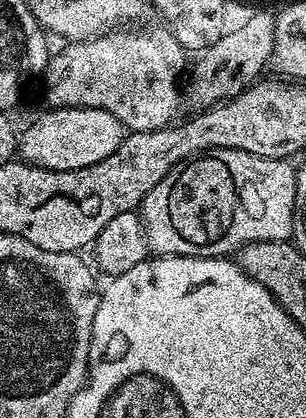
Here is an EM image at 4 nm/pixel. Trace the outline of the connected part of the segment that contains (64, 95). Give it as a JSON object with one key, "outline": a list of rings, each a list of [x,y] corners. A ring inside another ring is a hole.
{"outline":[[[164,25],[142,29],[116,29],[108,35],[98,35],[85,41],[68,42],[59,52],[47,60],[47,69],[41,76],[43,95],[47,98],[46,106],[56,107],[92,107],[105,109],[113,113],[117,121],[123,123],[128,132],[156,131],[162,127],[172,126],[180,118],[179,106],[185,103],[185,95],[179,92],[179,74],[184,74],[184,47]]]}

